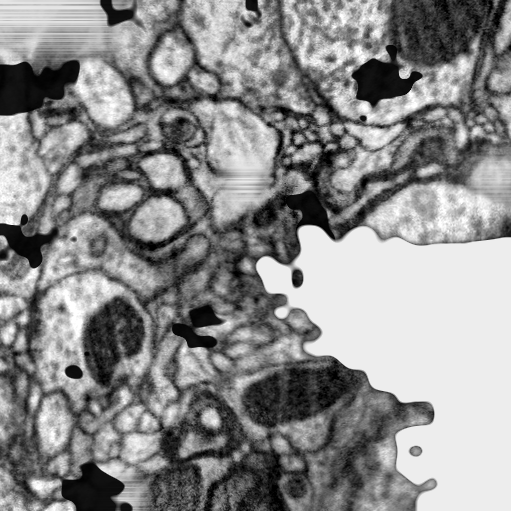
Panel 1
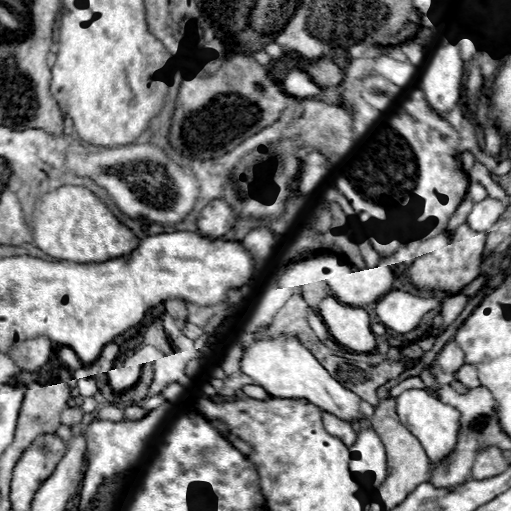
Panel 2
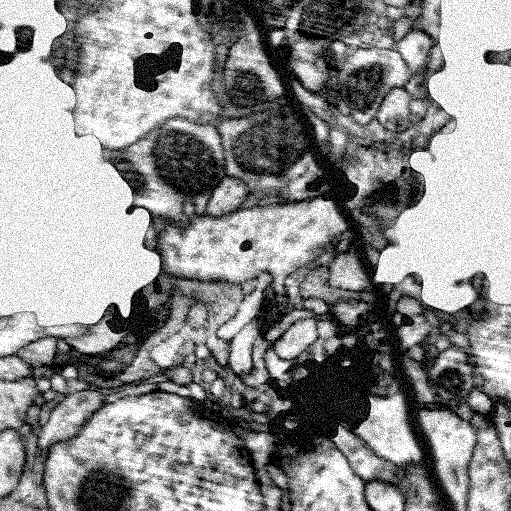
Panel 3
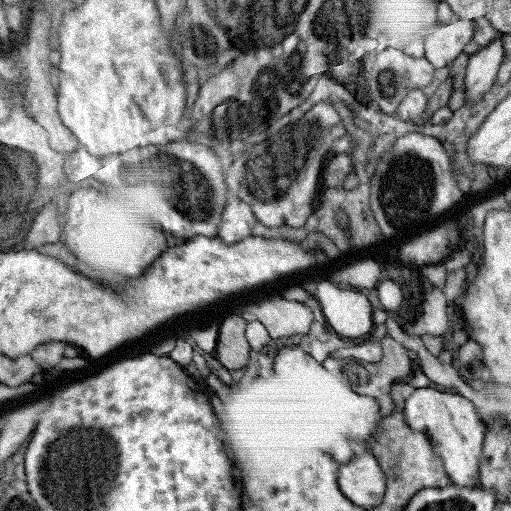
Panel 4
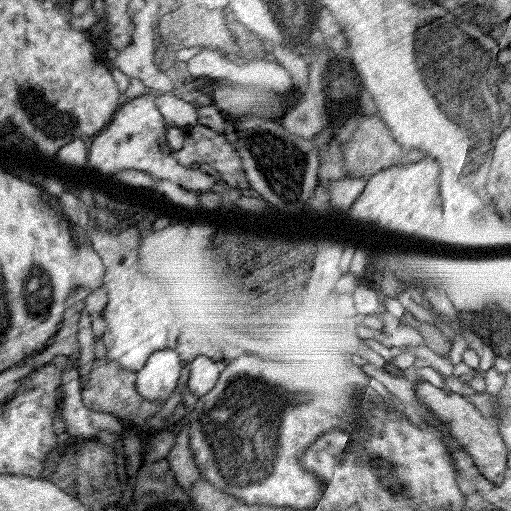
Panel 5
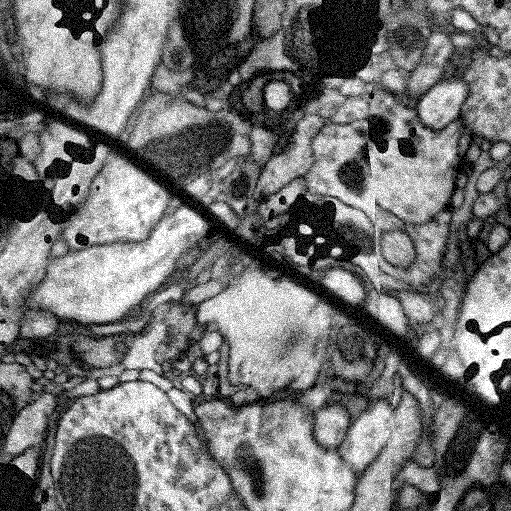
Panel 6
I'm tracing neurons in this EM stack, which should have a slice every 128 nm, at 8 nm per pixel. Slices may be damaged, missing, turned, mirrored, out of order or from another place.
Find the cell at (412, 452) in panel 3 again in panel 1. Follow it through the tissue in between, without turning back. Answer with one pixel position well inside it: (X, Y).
(239, 144)

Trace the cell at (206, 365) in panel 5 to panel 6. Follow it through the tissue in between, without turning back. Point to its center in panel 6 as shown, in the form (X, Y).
(330, 424)

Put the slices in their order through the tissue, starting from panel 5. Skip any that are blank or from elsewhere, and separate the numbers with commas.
5, 6, 1, 2, 4, 3

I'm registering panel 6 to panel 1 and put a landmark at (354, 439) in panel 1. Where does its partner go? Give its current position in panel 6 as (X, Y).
(130, 101)

